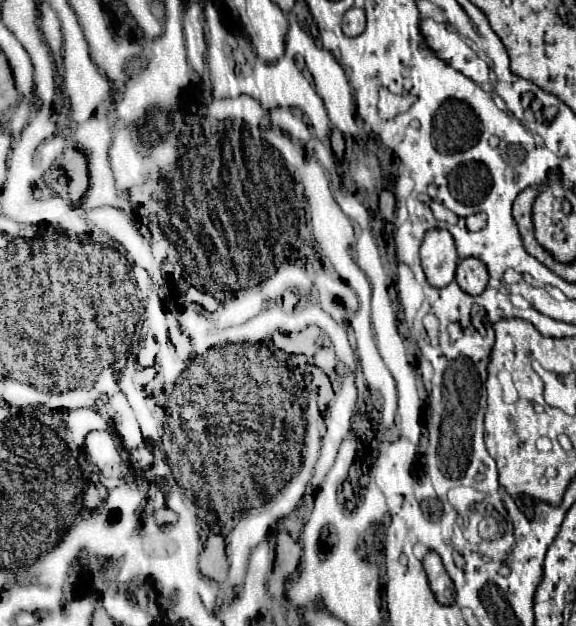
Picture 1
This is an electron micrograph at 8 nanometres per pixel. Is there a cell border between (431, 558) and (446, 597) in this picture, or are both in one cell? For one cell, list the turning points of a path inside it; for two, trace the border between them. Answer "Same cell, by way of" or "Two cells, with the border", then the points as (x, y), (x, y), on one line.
Same cell, by way of (443, 594)

